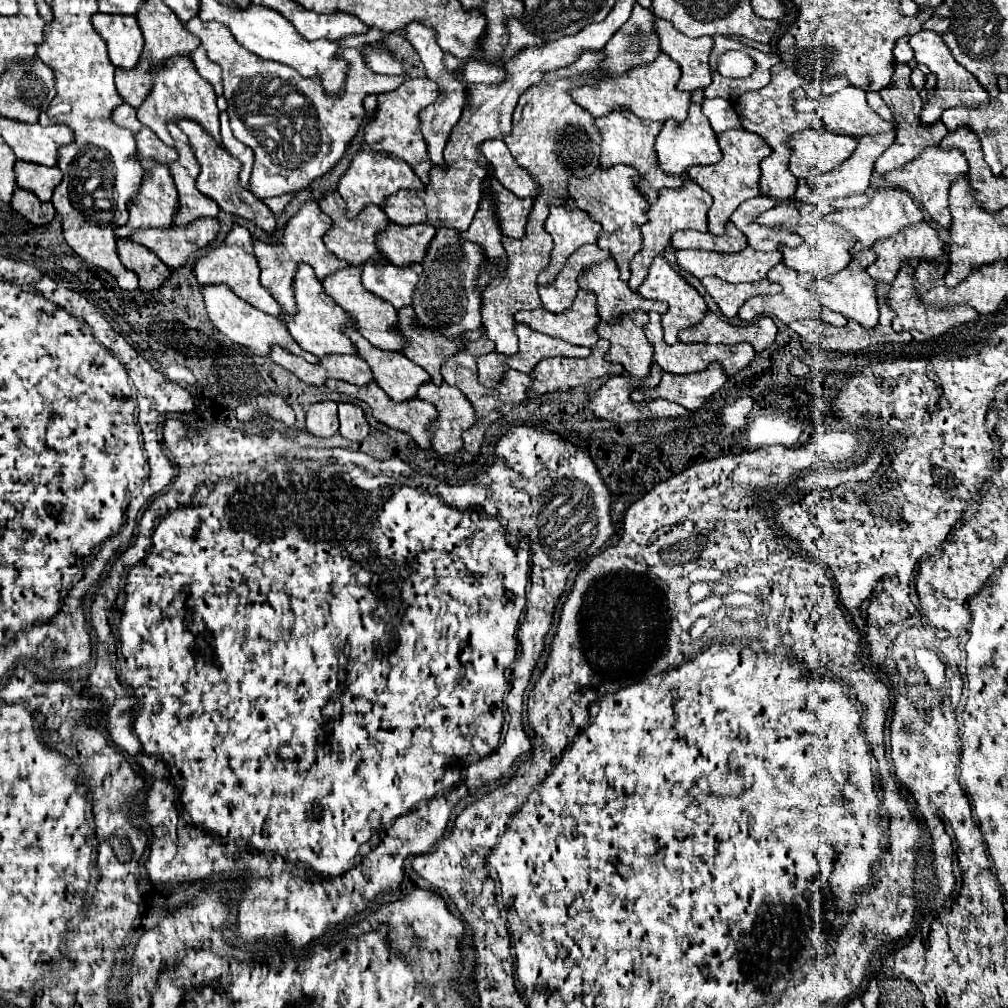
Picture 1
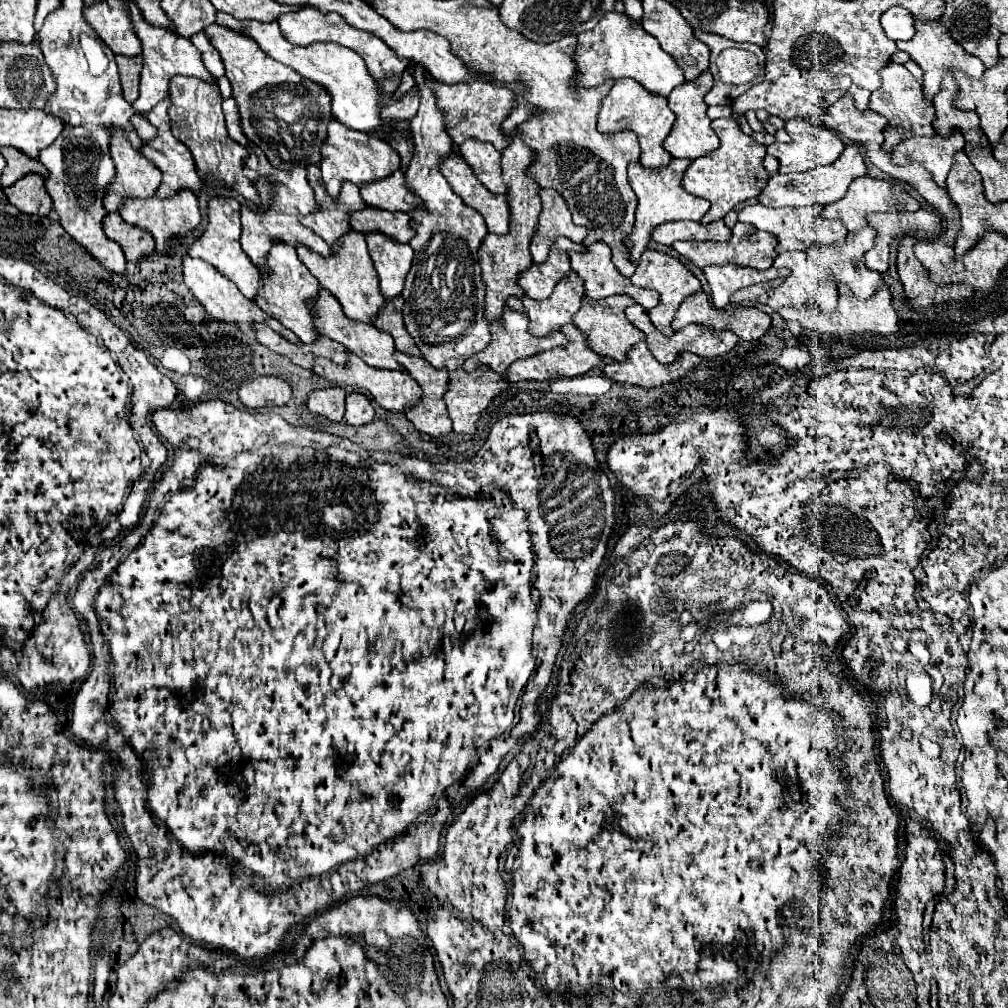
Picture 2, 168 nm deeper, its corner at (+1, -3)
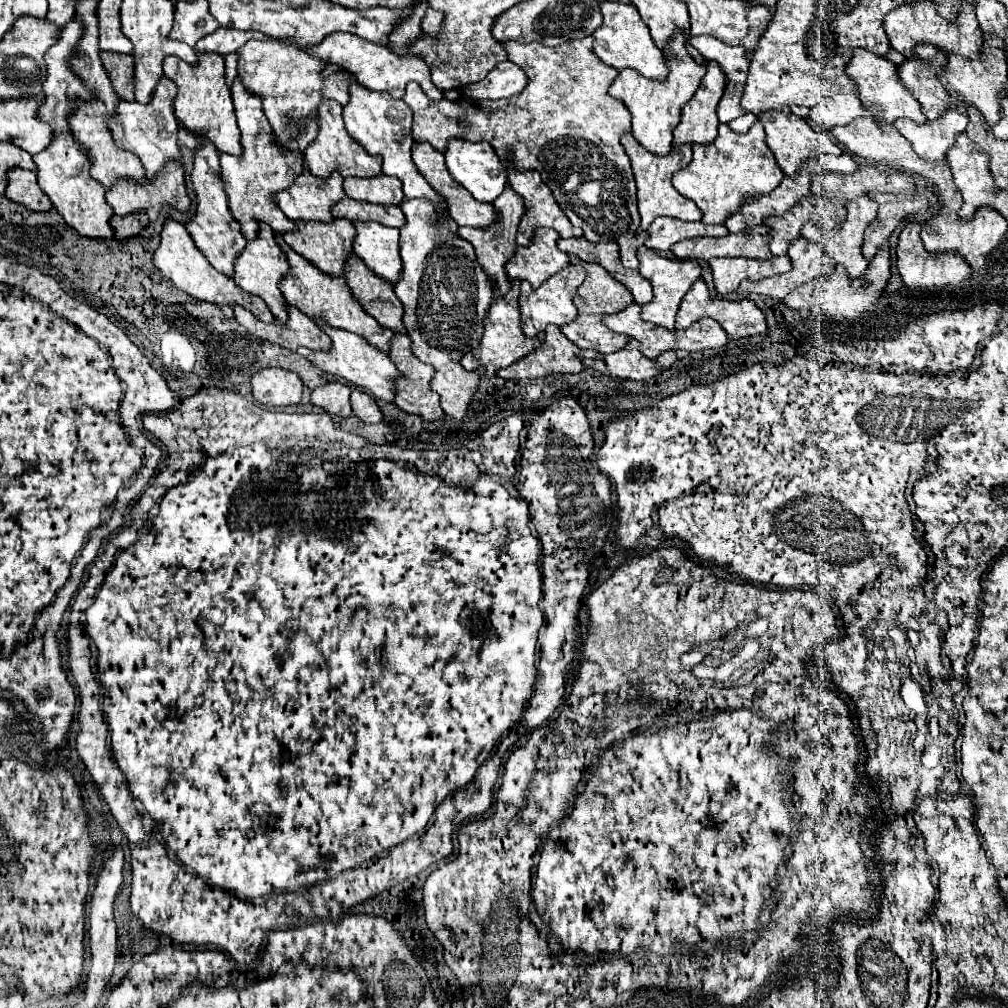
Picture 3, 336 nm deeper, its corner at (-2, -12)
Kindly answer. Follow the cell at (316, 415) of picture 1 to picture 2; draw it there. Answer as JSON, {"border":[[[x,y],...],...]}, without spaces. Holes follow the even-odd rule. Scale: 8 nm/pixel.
{"border":[[[324,388],[312,392],[306,406],[314,416],[322,416],[330,422],[342,422],[344,418],[344,396],[342,388]]]}

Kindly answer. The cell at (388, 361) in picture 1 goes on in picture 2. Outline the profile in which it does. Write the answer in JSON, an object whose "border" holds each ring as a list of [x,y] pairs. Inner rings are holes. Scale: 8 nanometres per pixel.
{"border":[[[320,290],[320,296],[316,300],[316,326],[318,326],[318,332],[328,336],[330,340],[334,342],[340,342],[344,344],[352,354],[356,354],[358,358],[362,358],[368,366],[374,366],[374,368],[382,368],[382,370],[398,370],[398,372],[406,372],[406,368],[402,364],[396,362],[394,358],[394,340],[392,336],[380,332],[378,328],[374,328],[372,324],[352,324],[352,320],[348,320],[338,304],[338,300],[326,292],[326,290]]]}

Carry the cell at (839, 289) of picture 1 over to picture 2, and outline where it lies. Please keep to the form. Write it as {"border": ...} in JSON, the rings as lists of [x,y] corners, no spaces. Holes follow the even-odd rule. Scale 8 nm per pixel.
{"border":[[[868,226],[868,228],[860,230],[856,236],[852,236],[852,240],[846,238],[846,242],[842,242],[842,244],[836,244],[836,246],[830,246],[830,248],[826,248],[826,246],[814,246],[814,248],[810,248],[810,256],[816,262],[824,262],[824,266],[832,270],[834,282],[836,284],[846,284],[850,288],[850,292],[858,300],[864,302],[864,300],[872,298],[878,292],[878,288],[884,284],[882,276],[878,272],[868,270],[866,264],[864,264],[864,254],[874,246],[874,238],[876,238],[876,230]]]}

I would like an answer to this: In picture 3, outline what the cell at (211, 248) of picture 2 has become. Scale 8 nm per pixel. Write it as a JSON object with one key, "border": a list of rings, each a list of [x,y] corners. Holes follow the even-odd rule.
{"border":[[[199,135],[197,139],[199,139],[199,149],[195,151],[195,165],[193,165],[193,173],[191,173],[193,189],[197,195],[197,209],[195,209],[193,219],[189,223],[185,223],[185,229],[191,233],[191,237],[195,239],[199,249],[205,253],[205,257],[211,261],[211,265],[217,271],[231,277],[233,261],[235,261],[237,253],[243,251],[247,241],[241,233],[239,223],[233,221],[231,211],[227,207],[227,195],[223,193],[223,181],[221,181],[219,151],[215,149],[215,145],[211,145],[211,141],[207,141],[207,137]]]}

